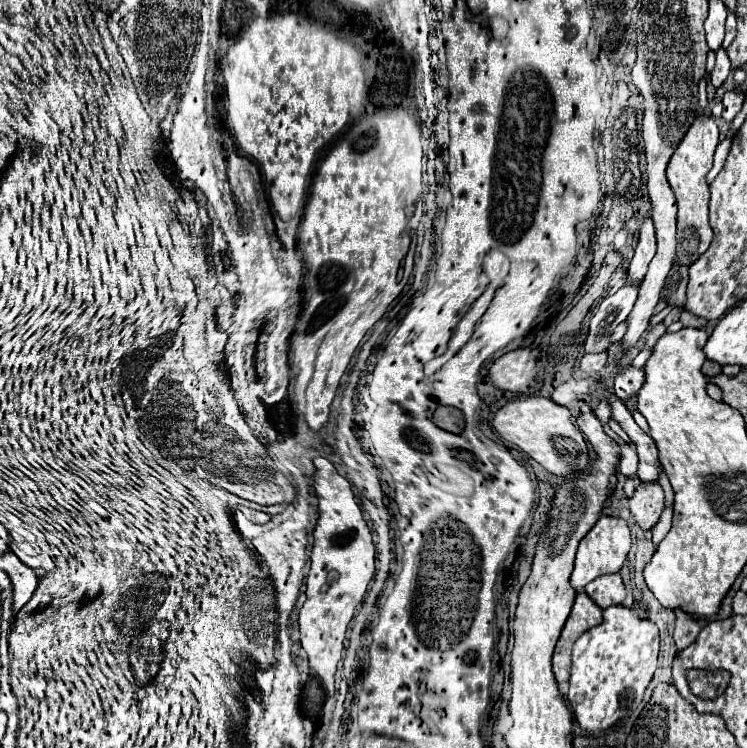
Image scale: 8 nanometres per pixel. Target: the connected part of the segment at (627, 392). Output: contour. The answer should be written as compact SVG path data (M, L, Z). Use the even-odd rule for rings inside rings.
M625 367L617 377L615 377L615 395L621 401L631 399L643 385L645 381L645 373L643 369L635 369L635 367Z

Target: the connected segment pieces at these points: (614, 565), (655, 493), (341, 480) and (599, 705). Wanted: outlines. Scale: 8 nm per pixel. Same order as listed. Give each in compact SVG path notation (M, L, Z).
M607 515L601 517L579 543L579 551L577 551L577 559L575 559L575 571L571 575L571 585L577 591L581 591L595 577L605 575L605 573L617 573L627 559L629 547L631 547L631 533L629 533L627 523L619 517L607 517Z
M659 481L641 483L635 489L629 501L629 509L637 519L637 523L641 525L641 529L651 529L659 521L663 511L663 501L665 501L665 493Z
M315 459L315 493L319 499L319 521L311 551L311 571L307 577L307 601L299 611L301 647L307 651L309 665L321 679L327 695L335 693L333 675L343 655L343 639L355 607L367 593L375 573L375 545L351 483L335 471L327 459Z
M623 605L603 611L603 621L587 629L573 645L573 665L567 701L581 729L607 731L631 713L647 689L658 667L659 629L653 621L637 617Z

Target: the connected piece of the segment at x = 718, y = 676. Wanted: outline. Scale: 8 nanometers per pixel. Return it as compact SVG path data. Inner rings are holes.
M689 669L685 673L689 689L703 697L703 699L713 699L717 695L721 695L729 681L731 681L731 673L729 671L705 671L705 669Z

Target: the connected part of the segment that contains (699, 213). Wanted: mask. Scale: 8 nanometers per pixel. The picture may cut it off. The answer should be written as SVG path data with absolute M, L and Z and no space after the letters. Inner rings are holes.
M699 115L691 127L687 129L683 141L679 143L677 151L673 153L669 165L667 165L667 179L671 189L675 191L677 197L677 257L675 261L679 265L691 265L699 259L701 253L707 251L713 229L709 225L709 213L707 213L707 203L709 203L709 185L705 181L705 175L709 173L713 165L713 153L719 143L719 129L713 117Z

